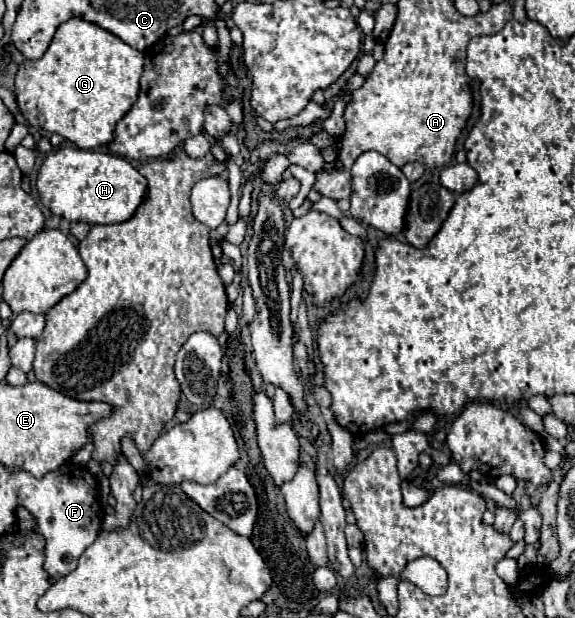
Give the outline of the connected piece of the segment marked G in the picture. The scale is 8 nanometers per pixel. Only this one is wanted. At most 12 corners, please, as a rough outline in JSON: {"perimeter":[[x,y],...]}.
{"perimeter":[[84,18],[16,74],[28,126],[92,150],[144,56]]}

